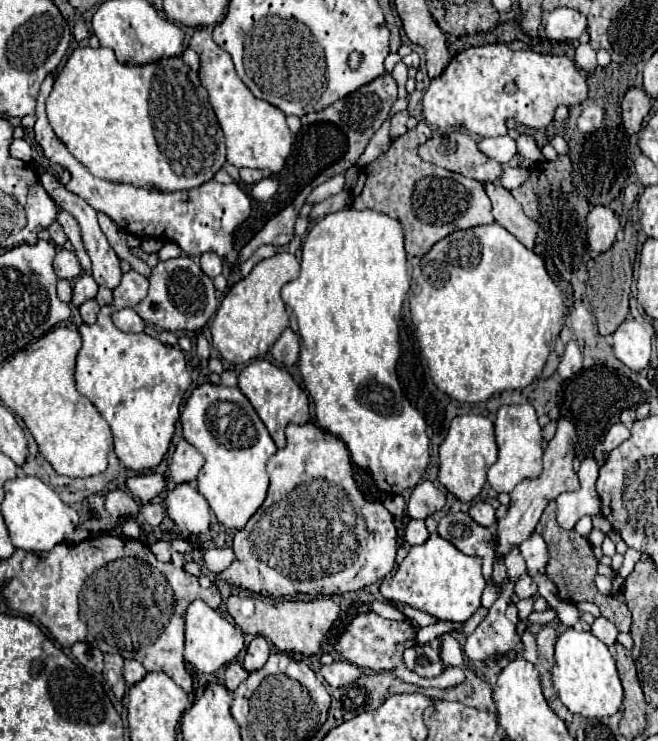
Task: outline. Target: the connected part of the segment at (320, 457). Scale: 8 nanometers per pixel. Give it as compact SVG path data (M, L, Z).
M311 422L289 424L285 434L287 446L267 460L267 474L271 478L267 498L247 526L235 534L235 562L219 578L231 586L269 596L291 596L295 592L333 596L383 582L393 572L397 556L399 536L391 512L381 502L369 502L361 494L353 480L349 450L341 438Z

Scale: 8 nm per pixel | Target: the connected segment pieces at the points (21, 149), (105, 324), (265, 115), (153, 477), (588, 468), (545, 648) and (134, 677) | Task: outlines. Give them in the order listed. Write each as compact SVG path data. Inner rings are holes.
M19 138L19 140L13 140L11 146L9 146L9 154L17 160L23 160L23 162L29 162L31 160L31 146Z
M131 268L129 272L123 274L121 284L113 290L113 302L99 310L95 324L79 326L83 346L77 354L77 368L75 368L77 390L85 398L89 398L99 410L99 414L107 420L115 438L115 454L129 470L135 470L135 472L155 468L165 458L171 446L171 438L175 434L175 422L179 420L179 406L183 400L183 392L191 384L191 376L185 366L185 354L181 352L181 348L167 346L145 332L141 334L121 332L111 322L113 312L119 312L127 306L137 306L147 296L147 290L149 290L149 280L141 276L139 272Z
M197 28L195 34L191 36L189 48L193 52L197 52L201 58L199 80L207 88L209 102L225 132L227 164L233 164L237 168L269 170L273 174L279 172L293 146L293 134L285 124L285 114L277 106L273 106L265 100L257 100L251 94L251 90L235 74L231 56L213 42L209 30Z
M137 474L127 478L127 490L141 502L151 502L165 488L165 478L161 474Z
M589 454L581 462L581 468L579 468L581 488L577 492L571 492L571 494L561 494L555 500L557 502L557 522L561 528L571 530L581 516L599 514L601 500L595 496L597 474L599 474L599 466L597 466L593 454Z
M551 626L541 628L541 632L537 634L537 650L539 650L539 658L553 658L553 648L555 648L555 640L557 634Z
M125 660L125 666L123 666L123 678L127 682L127 686L133 686L135 682L139 682L143 676L145 676L145 668L141 662L137 660Z

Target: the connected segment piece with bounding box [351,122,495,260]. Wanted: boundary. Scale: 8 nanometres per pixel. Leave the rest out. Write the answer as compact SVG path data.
M419 122L417 128L399 136L387 152L377 160L367 164L351 192L353 208L357 210L377 210L399 220L405 228L405 250L407 258L425 256L435 242L445 238L455 230L465 230L481 224L493 224L491 200L485 194L481 182L467 178L463 174L439 168L435 164L423 162L417 154L419 144L431 138L431 128Z

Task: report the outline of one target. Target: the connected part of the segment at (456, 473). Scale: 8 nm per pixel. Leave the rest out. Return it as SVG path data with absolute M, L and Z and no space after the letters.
M465 414L455 416L451 420L449 432L439 446L439 484L445 486L459 500L473 500L483 484L489 466L497 460L497 442L493 432L493 422L481 414Z

